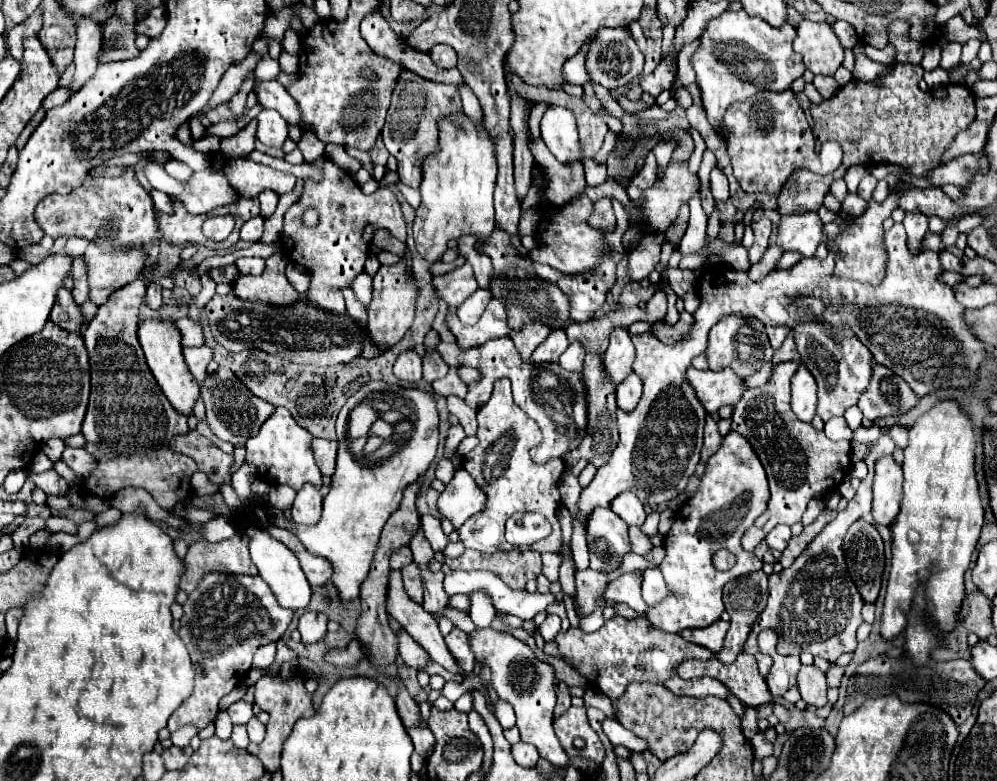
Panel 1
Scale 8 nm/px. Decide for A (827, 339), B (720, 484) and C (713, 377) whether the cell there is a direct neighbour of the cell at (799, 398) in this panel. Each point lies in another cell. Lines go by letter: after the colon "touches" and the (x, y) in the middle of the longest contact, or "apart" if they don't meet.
A: touches (816, 385)
B: apart
C: apart

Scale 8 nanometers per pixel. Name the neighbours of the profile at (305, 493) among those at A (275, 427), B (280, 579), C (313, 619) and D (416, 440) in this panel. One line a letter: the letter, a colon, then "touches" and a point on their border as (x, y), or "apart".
A: touches (309, 483)
B: apart
C: apart
D: touches (319, 517)

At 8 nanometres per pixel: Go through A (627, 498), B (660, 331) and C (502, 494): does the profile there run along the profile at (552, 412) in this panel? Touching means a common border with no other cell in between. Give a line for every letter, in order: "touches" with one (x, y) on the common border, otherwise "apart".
A: apart
B: apart
C: touches (515, 403)

